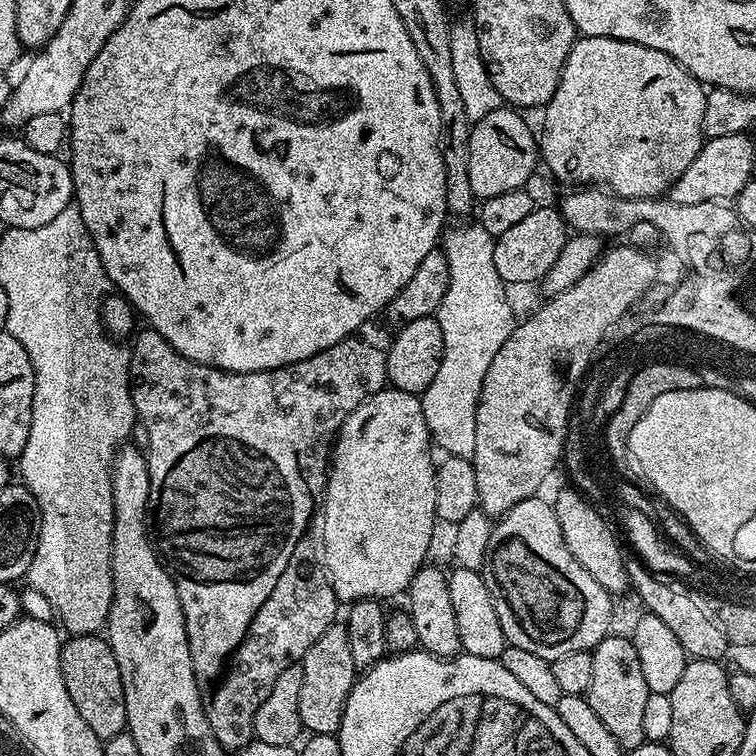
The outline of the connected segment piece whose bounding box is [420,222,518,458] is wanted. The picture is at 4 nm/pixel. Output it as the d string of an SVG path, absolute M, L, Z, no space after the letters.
M460 222L457 228L449 227L442 236L442 250L446 254L446 262L450 270L450 282L446 294L440 303L440 309L436 311L436 321L438 326L442 326L442 342L444 349L442 350L442 366L438 366L438 374L434 374L434 382L430 382L430 386L420 396L422 402L422 410L426 414L426 426L428 433L432 435L432 443L437 449L441 448L441 453L449 456L467 456L474 454L474 426L476 425L476 407L480 401L480 391L482 390L482 382L486 378L486 370L490 370L490 362L494 362L494 354L498 354L498 350L502 350L502 342L506 342L506 338L510 338L512 329L516 327L518 320L513 316L509 303L506 302L506 290L504 289L504 280L498 278L498 270L494 267L494 246L496 241L484 227L478 222L472 224L464 224L468 222Z

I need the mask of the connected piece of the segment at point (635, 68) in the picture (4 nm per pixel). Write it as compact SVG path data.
M580 36L572 44L570 54L566 58L566 66L560 75L558 90L554 90L554 98L544 105L544 129L538 132L538 156L544 164L568 186L603 186L607 191L617 196L634 198L635 200L650 200L660 198L667 193L673 182L682 178L682 170L698 158L698 150L706 139L702 130L702 110L704 109L704 94L706 88L696 80L674 58L662 54L662 50L650 50L650 46L642 46L634 42L626 42L609 36Z

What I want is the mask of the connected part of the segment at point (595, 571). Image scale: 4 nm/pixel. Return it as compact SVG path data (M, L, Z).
M567 486L554 499L554 507L558 514L558 526L562 526L562 538L566 542L566 550L578 558L578 563L598 581L610 594L628 592L628 569L626 555L620 549L616 536L612 533L610 525L604 521L604 516L592 505L593 501L588 496L581 494L575 487Z

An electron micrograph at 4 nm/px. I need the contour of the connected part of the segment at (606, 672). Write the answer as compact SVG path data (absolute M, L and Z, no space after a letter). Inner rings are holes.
M609 634L602 642L591 649L594 658L594 670L590 677L590 690L586 698L602 718L606 730L618 738L618 742L626 750L631 750L646 743L644 736L644 719L648 716L648 700L650 693L646 686L646 678L642 674L642 662L638 662L638 650L634 650L631 639L627 635Z

